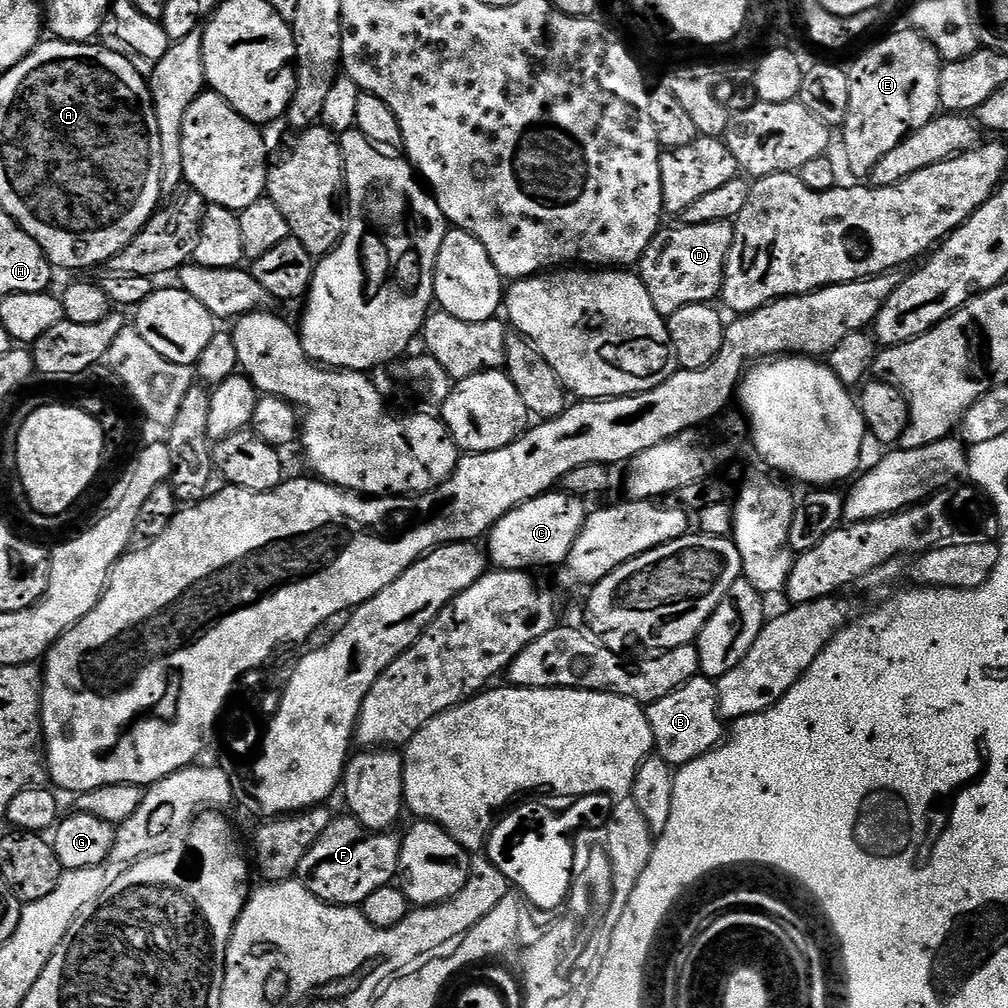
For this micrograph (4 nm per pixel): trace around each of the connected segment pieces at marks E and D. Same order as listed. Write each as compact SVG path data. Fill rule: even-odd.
M915 30L892 32L885 40L868 48L847 69L850 82L850 110L842 125L844 131L844 160L856 176L871 177L874 166L885 154L890 154L914 130L926 126L941 111L940 70L942 61L932 43Z
M730 220L681 223L679 227L661 227L638 261L638 275L650 293L650 302L654 302L654 310L665 318L682 310L682 306L707 304L721 295L724 267L736 237L736 229Z

